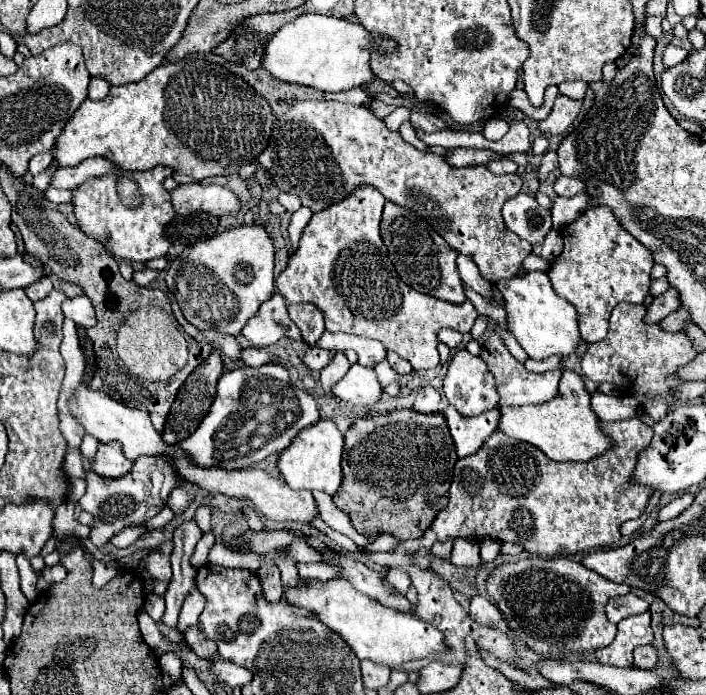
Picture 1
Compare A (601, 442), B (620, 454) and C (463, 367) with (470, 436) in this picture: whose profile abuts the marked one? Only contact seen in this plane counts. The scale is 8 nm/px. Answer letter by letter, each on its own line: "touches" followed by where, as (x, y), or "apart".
A: touches (499, 417)
B: touches (480, 446)
C: touches (470, 416)

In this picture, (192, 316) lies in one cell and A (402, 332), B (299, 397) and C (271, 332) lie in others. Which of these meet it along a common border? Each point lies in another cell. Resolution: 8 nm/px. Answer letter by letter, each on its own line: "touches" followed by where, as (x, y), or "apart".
A: touches (274, 285)
B: apart
C: touches (257, 311)

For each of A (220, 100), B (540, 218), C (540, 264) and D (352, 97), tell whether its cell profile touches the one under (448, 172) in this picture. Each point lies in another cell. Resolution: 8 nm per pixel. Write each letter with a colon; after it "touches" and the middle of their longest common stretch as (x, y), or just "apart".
A: touches (268, 140)
B: touches (507, 226)
C: touches (524, 259)
D: touches (346, 102)

